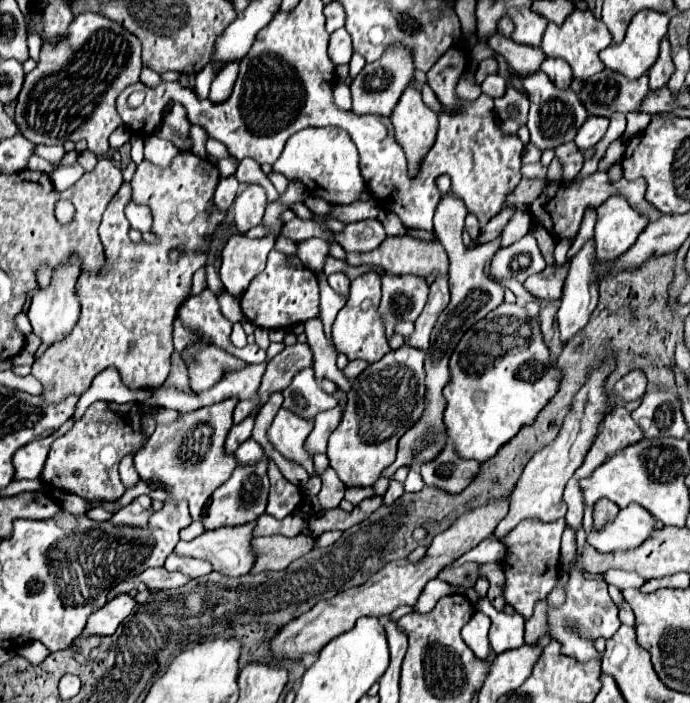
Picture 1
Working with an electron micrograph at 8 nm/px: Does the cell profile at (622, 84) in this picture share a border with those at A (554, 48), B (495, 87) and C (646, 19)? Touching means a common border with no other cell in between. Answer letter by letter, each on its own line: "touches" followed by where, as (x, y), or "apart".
A: touches (594, 74)
B: apart
C: touches (624, 75)

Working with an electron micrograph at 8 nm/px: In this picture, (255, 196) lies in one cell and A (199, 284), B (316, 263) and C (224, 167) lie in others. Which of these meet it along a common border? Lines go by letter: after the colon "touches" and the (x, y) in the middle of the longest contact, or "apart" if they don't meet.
A: apart
B: apart
C: apart

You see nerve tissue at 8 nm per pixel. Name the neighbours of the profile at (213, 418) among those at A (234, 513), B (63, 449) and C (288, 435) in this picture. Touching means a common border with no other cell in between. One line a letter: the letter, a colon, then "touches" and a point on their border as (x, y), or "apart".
A: touches (213, 491)
B: touches (141, 447)
C: apart

